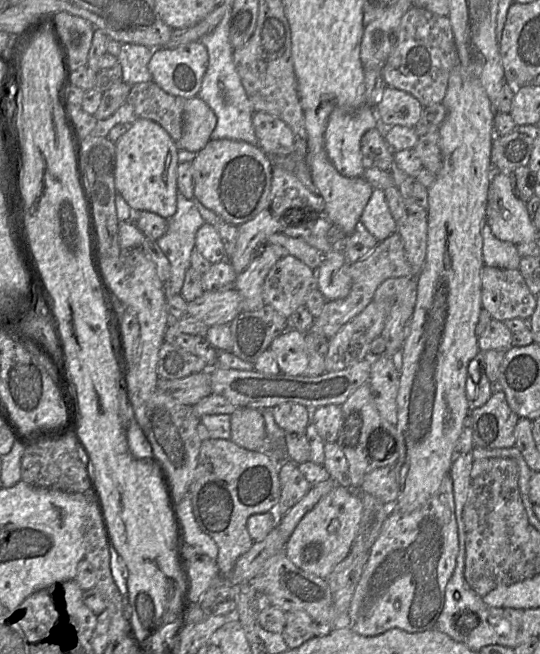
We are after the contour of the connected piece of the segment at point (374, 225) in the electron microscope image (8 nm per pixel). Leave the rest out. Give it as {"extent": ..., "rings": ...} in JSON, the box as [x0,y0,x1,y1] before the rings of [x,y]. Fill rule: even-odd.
{"extent":[360,188,397,242],"rings":[[[373,188],[371,197],[361,214],[360,222],[378,242],[397,231],[397,224],[390,213],[383,190]]]}

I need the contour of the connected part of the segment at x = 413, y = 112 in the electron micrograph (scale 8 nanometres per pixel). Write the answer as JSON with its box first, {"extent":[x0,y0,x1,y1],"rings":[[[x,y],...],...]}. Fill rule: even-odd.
{"extent":[374,86,423,128],"rings":[[[386,86],[374,110],[383,128],[414,128],[421,118],[423,106],[409,93]]]}

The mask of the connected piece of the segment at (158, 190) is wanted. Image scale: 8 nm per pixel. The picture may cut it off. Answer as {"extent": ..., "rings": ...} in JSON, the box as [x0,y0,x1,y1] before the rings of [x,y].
{"extent":[114,119,178,219],"rings":[[[149,119],[135,121],[115,142],[116,162],[114,182],[116,194],[120,193],[133,211],[149,211],[168,219],[177,209],[177,166],[178,149],[168,132]]]}

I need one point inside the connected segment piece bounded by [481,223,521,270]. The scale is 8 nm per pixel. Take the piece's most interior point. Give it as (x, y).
(496, 253)

